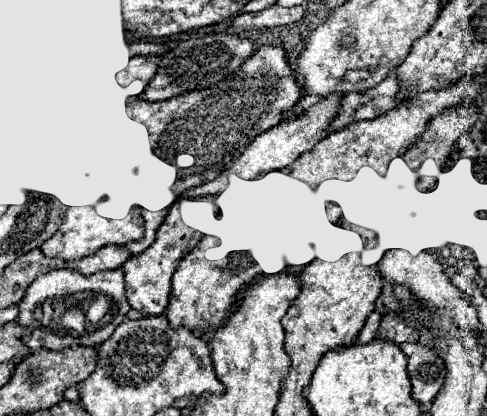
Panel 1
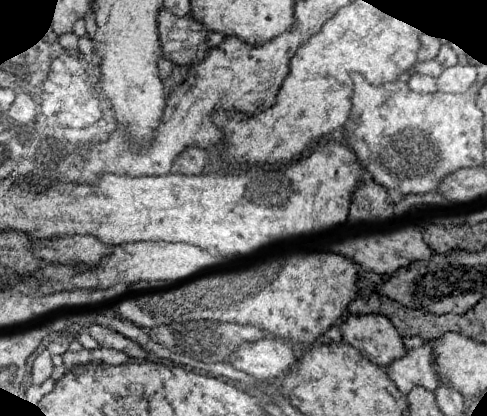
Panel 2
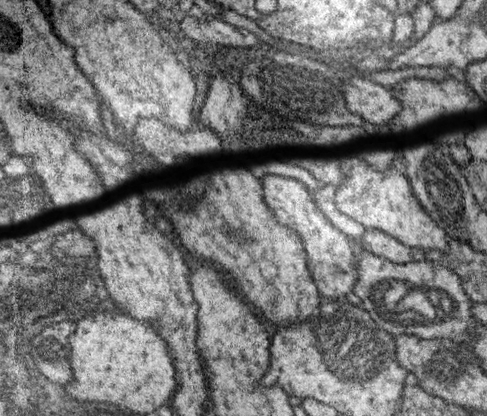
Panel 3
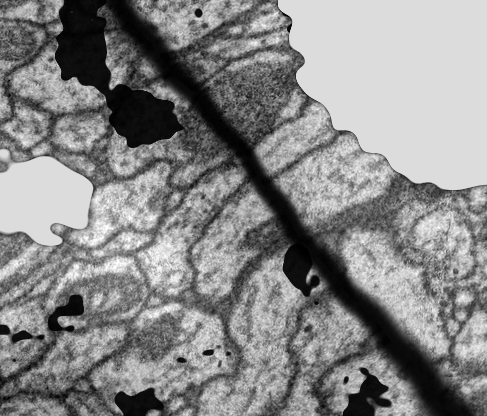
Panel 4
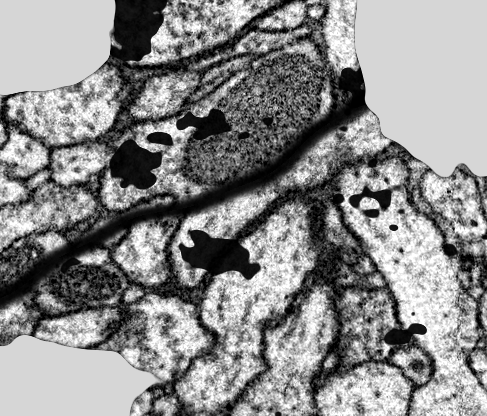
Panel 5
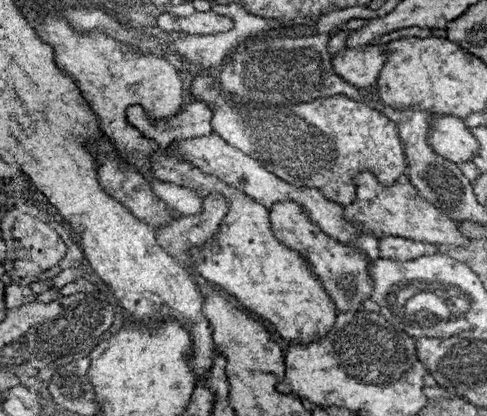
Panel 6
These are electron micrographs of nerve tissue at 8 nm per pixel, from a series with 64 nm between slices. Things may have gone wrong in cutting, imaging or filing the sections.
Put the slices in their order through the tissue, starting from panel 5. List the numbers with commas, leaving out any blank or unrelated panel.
5, 4, 2, 1, 3, 6

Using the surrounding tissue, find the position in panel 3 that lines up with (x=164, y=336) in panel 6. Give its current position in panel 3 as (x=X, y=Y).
(x=150, y=315)

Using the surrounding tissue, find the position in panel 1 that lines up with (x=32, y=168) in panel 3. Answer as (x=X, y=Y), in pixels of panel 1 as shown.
(x=459, y=150)

